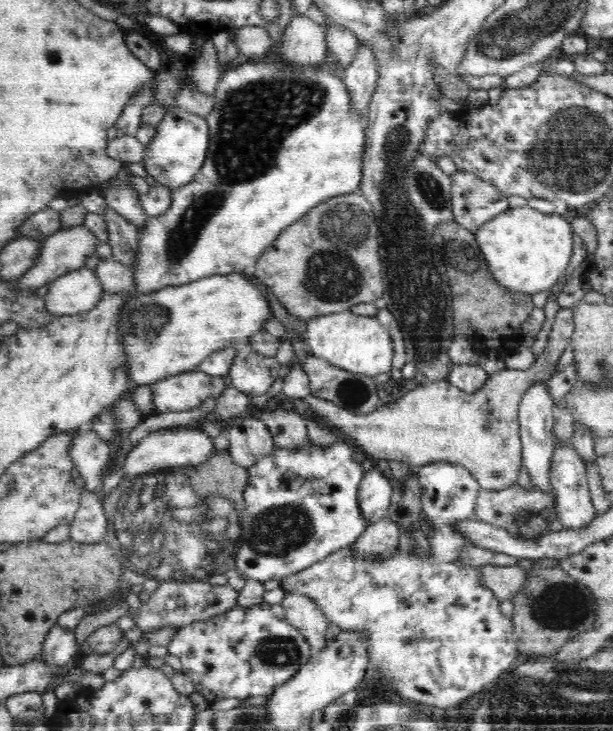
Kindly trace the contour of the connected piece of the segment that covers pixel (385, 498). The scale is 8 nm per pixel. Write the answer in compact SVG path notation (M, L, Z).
M368 471L360 482L358 501L365 520L378 522L387 518L393 494L390 480L380 471Z

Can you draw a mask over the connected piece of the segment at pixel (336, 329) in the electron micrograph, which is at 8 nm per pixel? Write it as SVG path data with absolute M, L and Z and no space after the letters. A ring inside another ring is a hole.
M351 310L327 314L310 319L307 323L306 342L311 352L334 367L354 375L376 377L392 369L394 343L390 333L371 316L358 316Z

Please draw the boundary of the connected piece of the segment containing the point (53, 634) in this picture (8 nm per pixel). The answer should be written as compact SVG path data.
M57 624L52 627L43 643L43 649L38 654L40 659L53 664L66 664L78 652L78 643L72 630L64 630Z

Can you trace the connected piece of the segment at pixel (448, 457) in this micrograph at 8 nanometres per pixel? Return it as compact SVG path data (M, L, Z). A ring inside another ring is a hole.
M572 303L571 306L566 308L561 308L555 315L555 320L552 325L552 329L548 335L548 346L546 346L545 350L543 351L540 356L538 356L538 360L534 360L534 363L531 366L528 366L526 370L510 370L504 369L500 370L499 372L494 373L493 375L489 376L487 382L480 388L477 392L468 393L458 389L456 386L449 384L447 380L442 381L434 381L434 382L427 382L414 386L410 389L405 395L404 398L400 398L400 400L387 405L382 405L379 409L369 412L368 414L360 414L354 411L347 410L342 406L336 406L332 402L328 402L326 400L322 400L310 394L306 396L303 400L308 404L308 410L316 416L316 418L320 418L320 420L324 420L324 422L330 422L332 426L336 426L336 428L340 428L342 430L342 434L344 436L348 436L350 440L354 440L362 450L366 450L370 456L376 456L376 458L384 458L384 460L397 460L397 461L406 461L410 465L414 467L421 467L422 465L428 463L452 463L452 464L459 464L462 465L467 471L470 471L470 474L477 478L479 485L482 489L486 489L488 491L498 491L502 488L508 488L510 485L517 484L518 482L518 474L520 474L520 468L522 468L523 460L521 455L521 438L519 437L519 407L523 397L527 394L527 391L534 385L539 382L539 380L548 380L556 374L556 364L558 364L558 360L562 357L562 353L566 350L571 344L571 338L575 330L574 326L574 319L572 318L572 310L571 307L574 307L575 303Z

